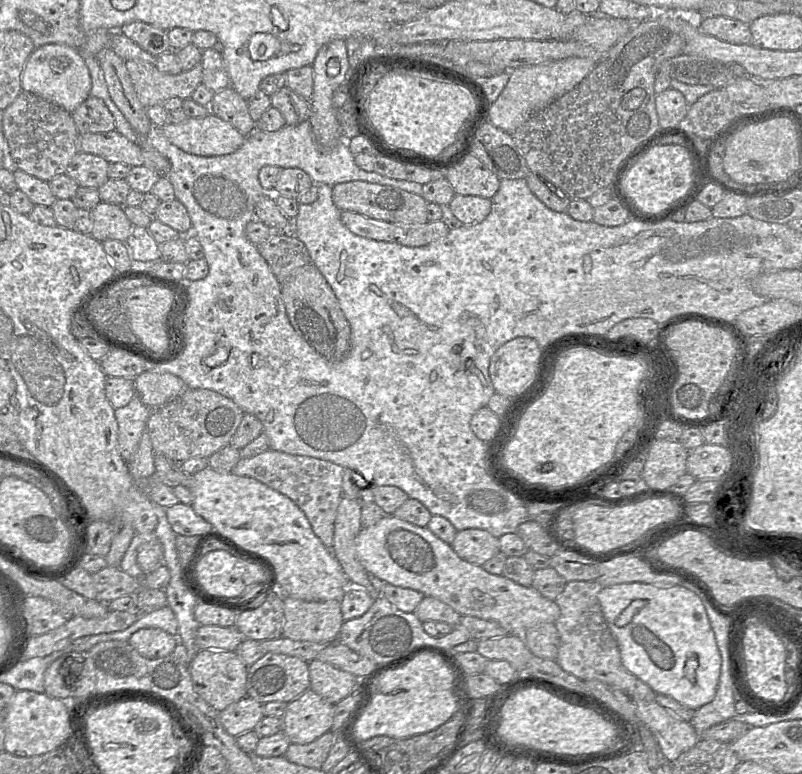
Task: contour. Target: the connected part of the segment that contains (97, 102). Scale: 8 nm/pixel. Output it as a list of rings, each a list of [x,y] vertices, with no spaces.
[[[89,95],[71,113],[79,134],[115,130],[115,120],[103,100]]]

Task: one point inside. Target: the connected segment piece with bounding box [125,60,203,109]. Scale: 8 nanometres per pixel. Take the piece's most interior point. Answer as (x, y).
(152, 87)

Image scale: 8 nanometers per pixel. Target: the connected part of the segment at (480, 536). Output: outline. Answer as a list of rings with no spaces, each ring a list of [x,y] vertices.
[[[474,528],[457,531],[451,547],[460,558],[479,566],[500,552],[499,538]]]

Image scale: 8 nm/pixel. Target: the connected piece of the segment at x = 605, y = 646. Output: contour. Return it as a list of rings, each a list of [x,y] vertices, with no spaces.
[[[570,581],[567,582],[563,592],[556,598],[555,602],[560,608],[560,616],[555,626],[560,636],[560,648],[556,662],[567,672],[581,680],[600,680],[625,692],[635,701],[655,701],[657,695],[650,686],[641,679],[630,673],[623,665],[617,642],[607,624],[598,593],[603,589],[596,581]]]

